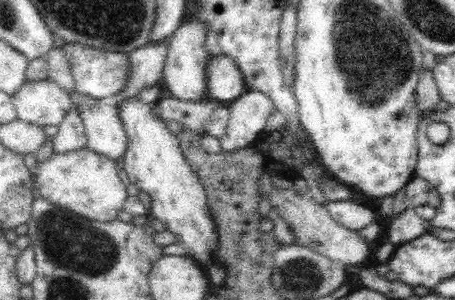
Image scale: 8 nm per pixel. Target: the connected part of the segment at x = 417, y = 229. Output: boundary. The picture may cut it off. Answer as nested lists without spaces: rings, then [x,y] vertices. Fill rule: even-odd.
[[[410,206],[391,220],[387,231],[388,240],[391,244],[398,246],[424,234],[425,226],[426,221],[422,220],[416,213],[416,209]]]

